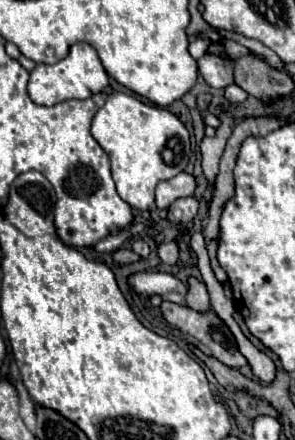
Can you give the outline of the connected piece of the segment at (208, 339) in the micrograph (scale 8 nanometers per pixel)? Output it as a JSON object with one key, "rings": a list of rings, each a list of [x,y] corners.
{"rings":[[[163,302],[161,312],[171,326],[193,336],[211,352],[211,356],[215,356],[225,366],[241,368],[247,364],[243,354],[237,350],[233,334],[215,312],[199,314],[187,306],[177,306],[173,302]]]}

